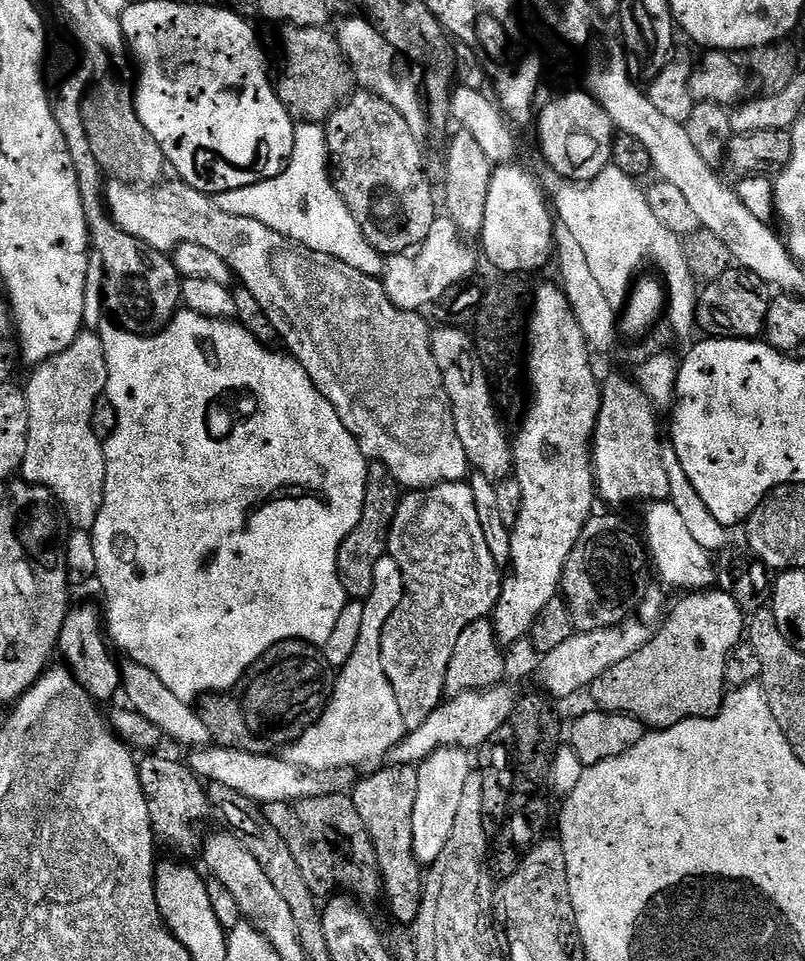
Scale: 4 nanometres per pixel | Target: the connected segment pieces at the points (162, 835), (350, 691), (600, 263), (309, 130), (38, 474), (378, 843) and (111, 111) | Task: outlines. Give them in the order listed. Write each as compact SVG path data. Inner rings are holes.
M148 754L145 760L139 761L140 789L150 810L152 833L157 841L177 852L177 857L192 856L201 851L206 839L204 823L210 816L210 805L205 785L199 776L188 767L187 763L171 760L168 756Z
M362 638L354 648L353 656L335 677L332 696L327 707L316 723L305 730L301 736L286 748L286 759L289 763L308 772L343 773L343 768L360 768L363 764L379 765L380 759L387 757L393 748L400 745L406 735L402 722L402 710L398 710L398 698L394 698L394 686L390 686L390 678L386 678L386 670L380 665L379 639Z
M609 166L587 182L564 182L559 185L561 188L554 196L554 212L559 223L566 225L567 229L578 238L582 251L586 254L587 265L594 274L595 281L599 288L606 294L610 306L615 310L625 307L628 294L632 290L634 281L641 275L644 264L652 263L662 277L662 283L666 289L666 320L672 323L672 328L682 337L688 337L693 328L697 327L696 322L696 301L698 299L698 281L692 276L690 266L687 265L686 254L684 253L684 240L679 235L672 233L658 222L654 212L650 208L650 202L645 189L635 179L622 174L621 170Z
M319 123L296 124L292 159L288 161L288 167L281 176L264 180L254 186L246 186L242 190L223 192L214 199L219 208L230 214L262 220L266 226L282 229L289 240L303 244L310 250L330 254L346 262L346 266L362 270L362 274L383 277L385 257L378 250L374 250L370 242L366 242L366 234L362 234L358 222L354 222L354 214L350 214L330 175L328 139ZM283 208L284 217L280 217Z
M81 331L75 342L66 350L62 350L62 354L44 361L33 372L36 373L29 378L28 384L26 383L30 406L30 430L22 469L23 479L30 484L48 488L56 496L57 502L67 516L67 523L73 529L90 530L96 525L106 486L104 444L92 429L92 415L96 412L98 398L103 397L108 385L105 348L102 346L99 333Z
M392 764L387 767L381 767L376 770L381 770L381 772L366 777L356 789L351 789L350 795L354 806L358 806L358 815L362 817L362 822L366 822L366 830L370 834L372 845L378 854L380 877L384 883L383 899L385 901L388 899L388 908L398 923L412 926L416 923L416 916L419 914L425 884L425 873L415 856L413 829L415 798L418 796L418 772L410 764Z
M108 84L105 88L96 88L92 92L92 100L85 99L82 103L82 118L86 126L86 138L90 138L90 150L94 150L94 158L98 158L101 173L113 180L121 180L133 186L155 186L165 179L163 168L166 161L158 142L142 126L136 113L136 102L131 87L124 84Z

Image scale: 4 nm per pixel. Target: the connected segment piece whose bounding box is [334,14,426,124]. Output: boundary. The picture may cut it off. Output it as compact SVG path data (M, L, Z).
M360 14L345 15L335 25L334 33L338 45L352 67L355 83L365 92L373 92L378 98L390 102L402 118L412 120L412 124L420 124L420 109L426 106L422 99L422 88L417 77L412 77L413 69L407 59L403 58L370 21Z

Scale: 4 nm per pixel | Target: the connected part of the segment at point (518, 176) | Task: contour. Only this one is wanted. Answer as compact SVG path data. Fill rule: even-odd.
M500 166L493 171L486 201L485 224L478 240L484 243L482 256L485 261L496 260L500 268L518 268L523 274L536 274L541 271L540 260L550 260L554 252L554 212L535 174L516 167Z

